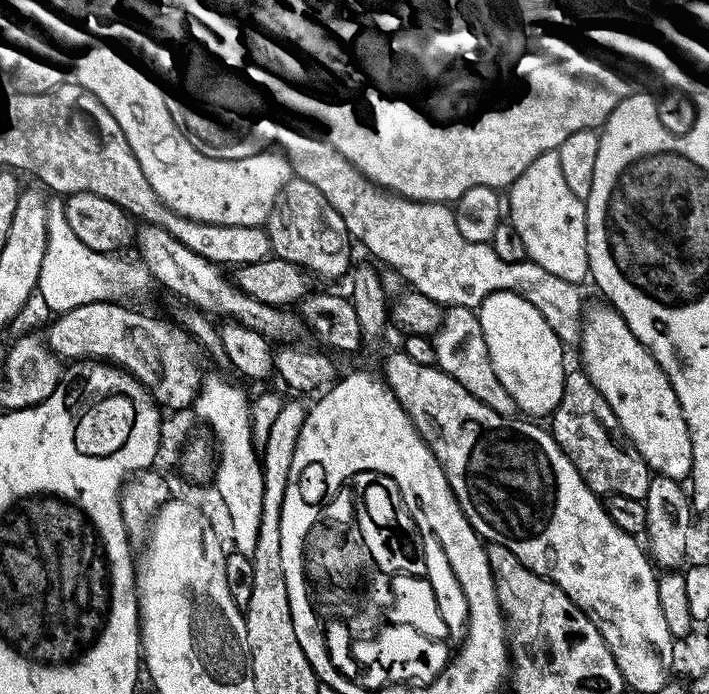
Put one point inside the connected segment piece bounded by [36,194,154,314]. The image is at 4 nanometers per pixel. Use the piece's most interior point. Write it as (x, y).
(72, 275)

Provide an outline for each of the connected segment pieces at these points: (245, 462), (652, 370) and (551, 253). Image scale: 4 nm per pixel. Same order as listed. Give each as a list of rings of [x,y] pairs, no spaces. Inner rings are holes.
[[[220,376],[203,377],[196,395],[194,409],[197,421],[208,423],[216,439],[215,451],[218,459],[214,467],[214,492],[222,496],[222,502],[230,512],[234,524],[235,551],[250,554],[258,542],[258,522],[262,518],[262,474],[258,465],[258,450],[252,443],[250,396],[236,384]],[[220,451],[220,454],[219,454]]]
[[[599,303],[582,312],[578,337],[582,371],[602,394],[609,413],[616,415],[621,430],[628,435],[627,443],[649,469],[666,479],[683,481],[692,470],[692,443],[668,376],[634,338],[624,319],[607,303]]]
[[[556,155],[539,156],[507,189],[506,195],[507,211],[512,211],[510,223],[518,238],[522,238],[525,257],[542,266],[542,270],[579,285],[580,279],[589,275],[584,200],[570,194],[570,188],[562,182],[562,166],[558,166]]]

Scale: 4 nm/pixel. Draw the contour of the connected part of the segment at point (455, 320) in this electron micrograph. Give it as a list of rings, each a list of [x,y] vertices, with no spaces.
[[[449,307],[443,313],[441,326],[435,335],[431,337],[432,348],[436,351],[435,367],[440,368],[458,382],[478,402],[495,410],[508,410],[513,407],[512,399],[506,394],[506,390],[498,382],[494,374],[494,368],[488,357],[488,348],[481,336],[480,320],[477,313],[471,308]]]

